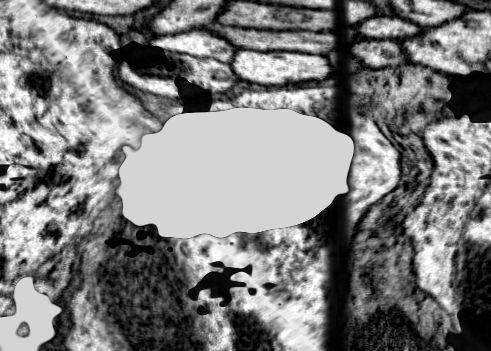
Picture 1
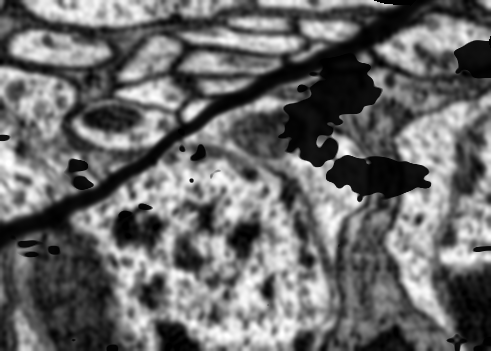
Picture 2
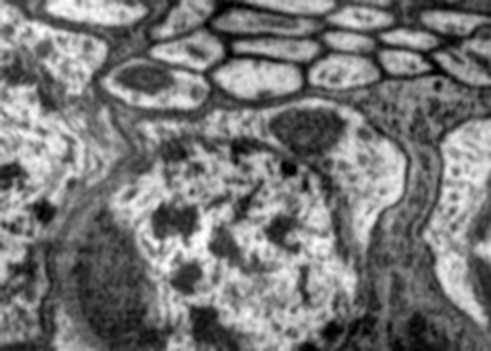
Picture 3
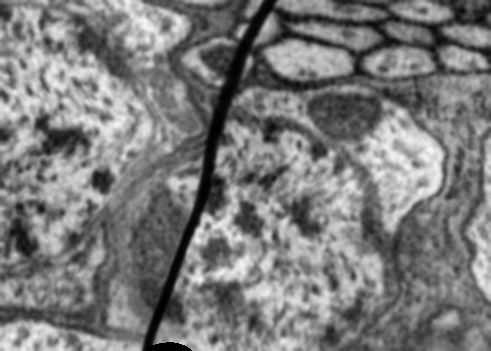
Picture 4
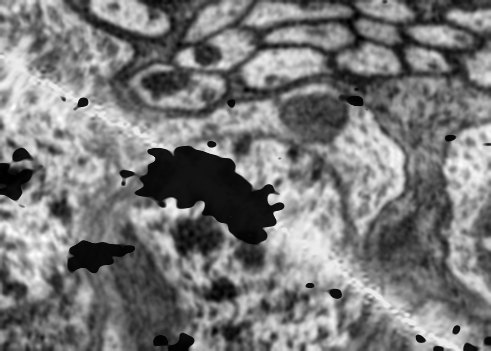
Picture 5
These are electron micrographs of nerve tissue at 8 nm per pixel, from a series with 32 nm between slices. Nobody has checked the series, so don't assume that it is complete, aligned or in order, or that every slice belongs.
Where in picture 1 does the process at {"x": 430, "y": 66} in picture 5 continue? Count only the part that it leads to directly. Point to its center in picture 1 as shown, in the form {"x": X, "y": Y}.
{"x": 375, "y": 54}

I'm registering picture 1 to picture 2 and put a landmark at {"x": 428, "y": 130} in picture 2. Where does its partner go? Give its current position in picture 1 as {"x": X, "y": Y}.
{"x": 467, "y": 132}

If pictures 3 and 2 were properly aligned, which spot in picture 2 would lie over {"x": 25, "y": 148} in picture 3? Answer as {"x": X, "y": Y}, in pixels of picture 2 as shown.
{"x": 7, "y": 202}

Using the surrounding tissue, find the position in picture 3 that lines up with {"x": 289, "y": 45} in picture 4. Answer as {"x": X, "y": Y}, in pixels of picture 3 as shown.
{"x": 243, "y": 66}

